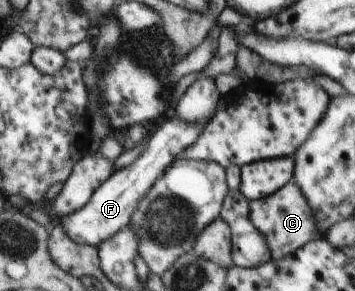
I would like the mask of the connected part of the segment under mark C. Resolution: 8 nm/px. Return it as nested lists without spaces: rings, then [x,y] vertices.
[[[294,180],[286,183],[278,192],[267,197],[249,202],[252,224],[267,238],[271,258],[281,260],[294,254],[295,250],[301,249],[307,242],[315,241],[325,236],[317,225],[313,208],[308,199],[301,191],[298,183]]]

